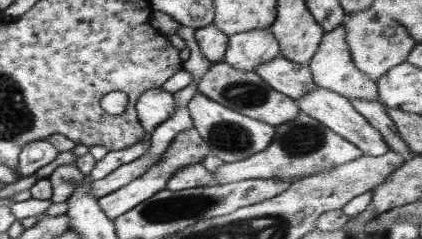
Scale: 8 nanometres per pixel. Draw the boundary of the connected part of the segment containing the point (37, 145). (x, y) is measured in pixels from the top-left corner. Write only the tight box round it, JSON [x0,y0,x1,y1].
[16,139,59,178]

